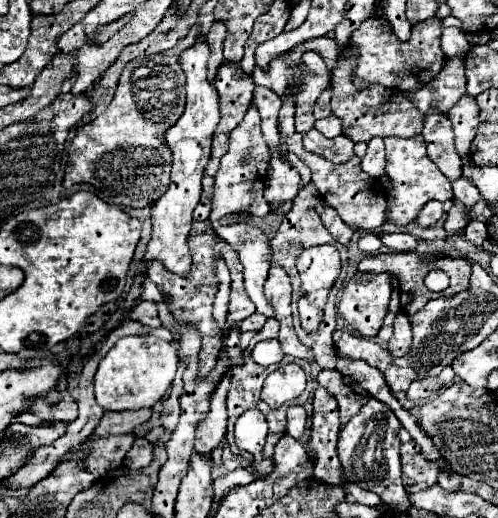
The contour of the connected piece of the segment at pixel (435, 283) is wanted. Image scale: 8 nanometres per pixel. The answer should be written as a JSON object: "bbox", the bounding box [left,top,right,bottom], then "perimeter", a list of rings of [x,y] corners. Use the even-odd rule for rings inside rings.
{"bbox":[424,271,450,293],"perimeter":[[[430,271],[430,273],[426,275],[424,283],[426,283],[426,287],[428,287],[430,291],[440,293],[440,291],[444,291],[444,289],[450,285],[450,279],[448,279],[448,275],[446,275],[444,271]]]}

